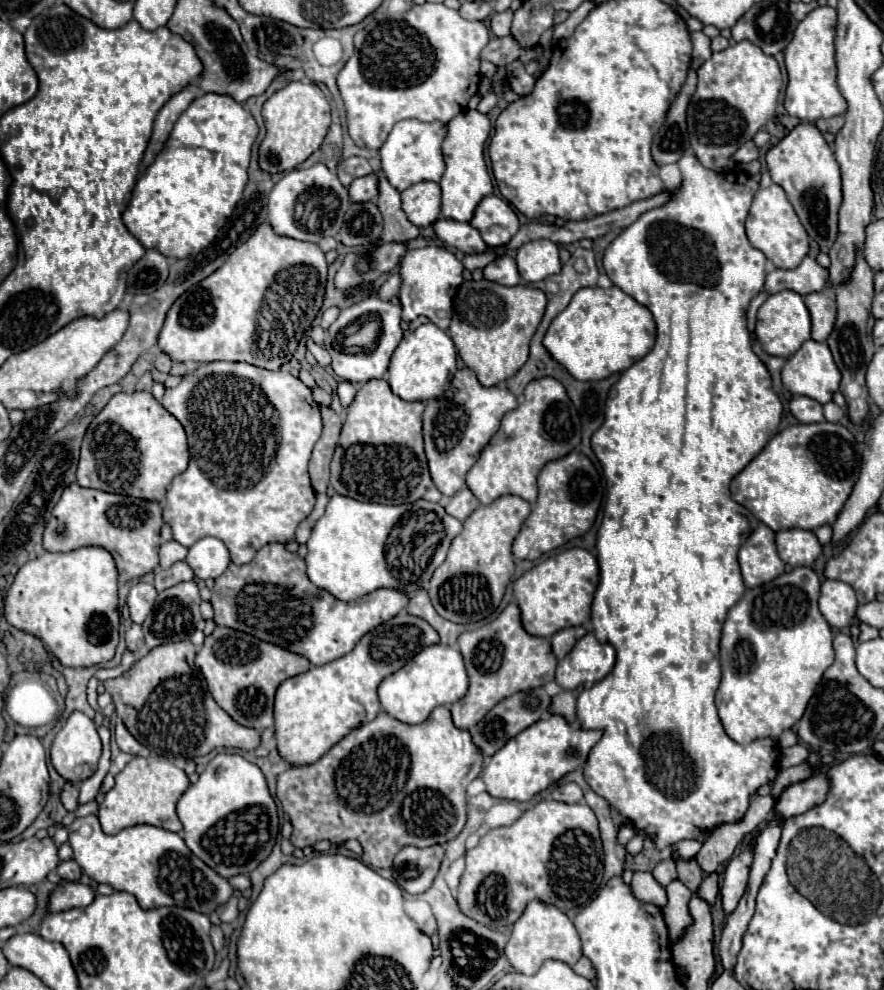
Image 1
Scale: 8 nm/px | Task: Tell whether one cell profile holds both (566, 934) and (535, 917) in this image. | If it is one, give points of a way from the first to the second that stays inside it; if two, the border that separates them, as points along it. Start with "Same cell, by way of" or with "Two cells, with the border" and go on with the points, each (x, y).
Same cell, by way of (555, 931)

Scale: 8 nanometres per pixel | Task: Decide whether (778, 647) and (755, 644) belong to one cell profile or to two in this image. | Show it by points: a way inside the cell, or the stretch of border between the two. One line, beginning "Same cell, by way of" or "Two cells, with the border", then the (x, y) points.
Same cell, by way of (766, 649)

